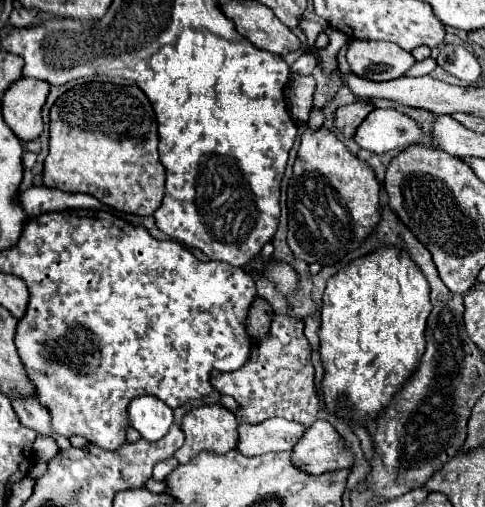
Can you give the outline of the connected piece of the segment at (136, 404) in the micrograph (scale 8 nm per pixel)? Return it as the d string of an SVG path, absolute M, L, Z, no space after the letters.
M143 395L139 399L133 399L129 405L129 417L133 423L133 429L141 433L147 441L159 441L165 433L169 433L173 425L173 411L161 403L161 399Z

